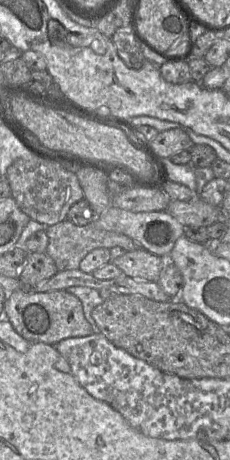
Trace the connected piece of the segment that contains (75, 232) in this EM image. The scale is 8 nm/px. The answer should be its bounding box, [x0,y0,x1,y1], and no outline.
[45,219,141,271]

